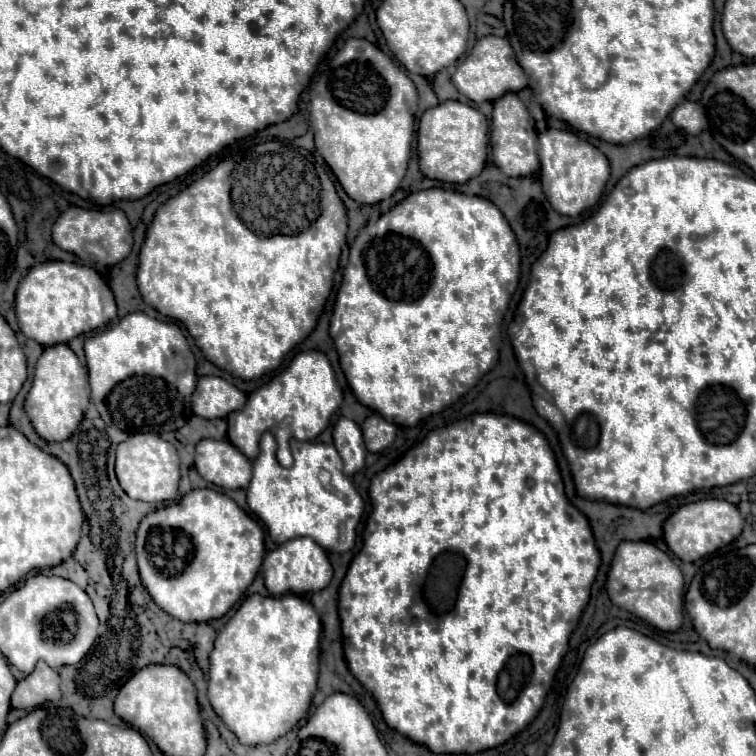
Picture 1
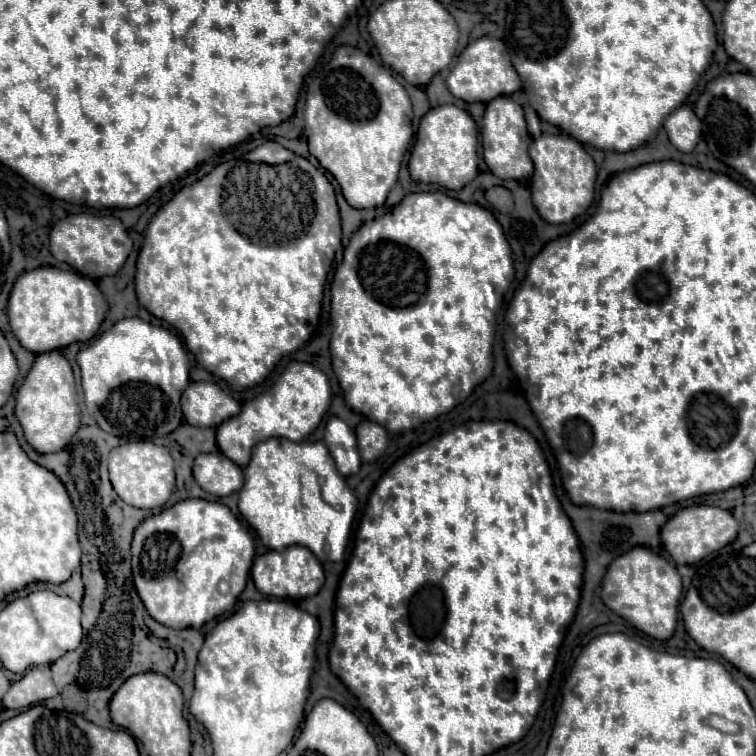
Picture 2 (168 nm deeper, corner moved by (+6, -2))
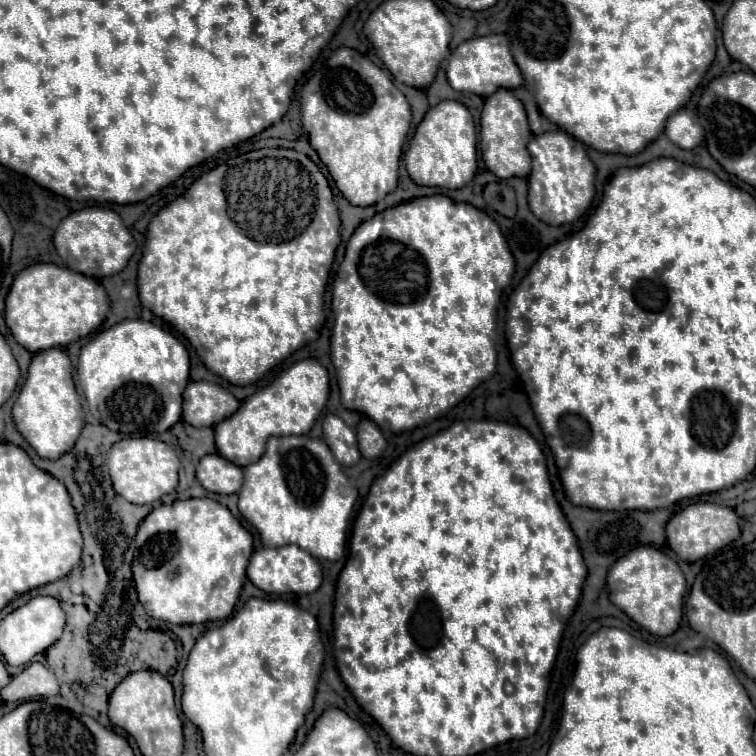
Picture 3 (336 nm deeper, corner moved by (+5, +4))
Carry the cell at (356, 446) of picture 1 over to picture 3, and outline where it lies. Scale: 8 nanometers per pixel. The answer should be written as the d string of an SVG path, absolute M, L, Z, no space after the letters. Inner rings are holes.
M335 414L325 416L323 420L323 438L329 444L341 466L353 466L359 462L359 448L355 432Z

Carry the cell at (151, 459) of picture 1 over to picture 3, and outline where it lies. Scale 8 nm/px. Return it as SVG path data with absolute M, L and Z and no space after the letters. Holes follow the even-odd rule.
M125 438L111 446L107 458L113 488L131 504L151 504L165 494L171 494L177 486L179 458L173 448L155 438Z

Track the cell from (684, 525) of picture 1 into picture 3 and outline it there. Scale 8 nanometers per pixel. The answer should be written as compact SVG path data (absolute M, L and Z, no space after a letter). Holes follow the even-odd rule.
M695 502L685 506L667 522L667 544L669 548L685 562L697 562L707 554L721 550L739 538L739 518L733 508L711 504L711 502Z

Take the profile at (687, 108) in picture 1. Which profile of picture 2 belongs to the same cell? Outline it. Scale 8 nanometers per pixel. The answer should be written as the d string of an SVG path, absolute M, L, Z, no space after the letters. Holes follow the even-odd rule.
M676 108L666 118L664 128L668 132L672 146L676 146L680 152L692 152L696 148L696 142L700 138L700 120L692 112L692 108Z

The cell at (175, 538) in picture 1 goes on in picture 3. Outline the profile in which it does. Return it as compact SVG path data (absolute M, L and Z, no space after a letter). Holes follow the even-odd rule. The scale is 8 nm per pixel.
M189 498L157 506L141 522L133 548L133 580L145 612L169 624L201 624L231 616L247 578L245 568L253 552L253 536L221 502L211 498Z

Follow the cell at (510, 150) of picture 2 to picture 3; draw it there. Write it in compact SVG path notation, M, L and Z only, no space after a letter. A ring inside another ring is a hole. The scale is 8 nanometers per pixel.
M503 88L485 99L485 106L481 112L481 154L487 168L497 178L529 176L531 172L531 156L527 152L529 138L531 130L527 126L527 114L521 100L517 100L509 90Z

